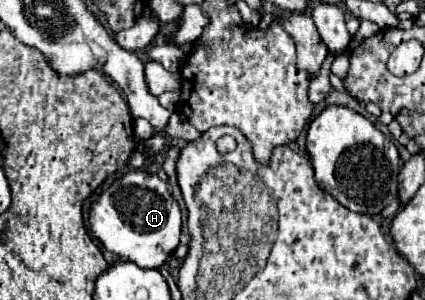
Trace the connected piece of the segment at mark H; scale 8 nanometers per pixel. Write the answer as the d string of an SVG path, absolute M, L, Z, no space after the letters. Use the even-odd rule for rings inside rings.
M129 171L113 181L93 203L89 223L93 235L107 251L143 269L159 269L165 265L181 241L181 209L177 201L171 197L167 183L145 171Z

